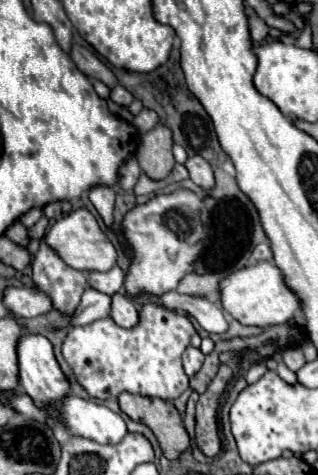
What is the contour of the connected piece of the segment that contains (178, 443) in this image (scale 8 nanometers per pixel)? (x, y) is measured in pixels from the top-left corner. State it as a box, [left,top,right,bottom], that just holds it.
[118,393,192,459]

